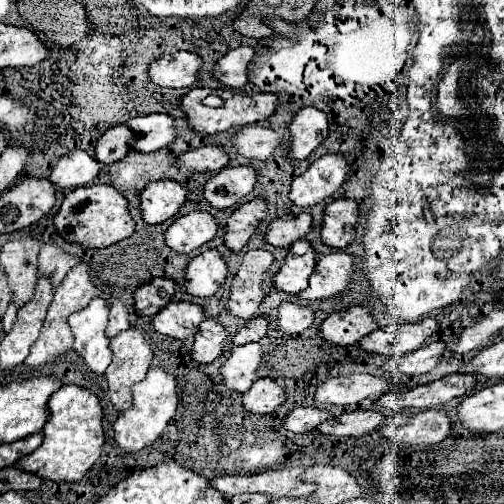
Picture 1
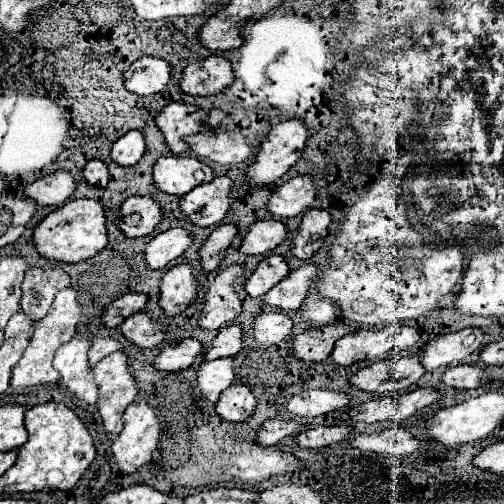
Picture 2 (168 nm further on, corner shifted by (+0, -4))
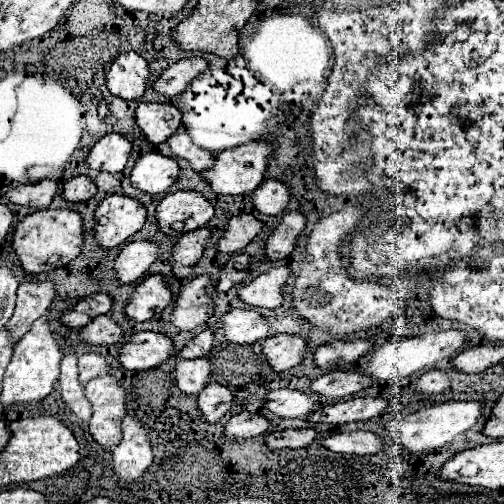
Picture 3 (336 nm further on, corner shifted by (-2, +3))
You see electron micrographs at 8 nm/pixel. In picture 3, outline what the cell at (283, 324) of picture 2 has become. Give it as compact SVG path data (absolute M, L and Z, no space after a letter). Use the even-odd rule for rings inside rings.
M244 308L244 310L232 310L228 314L222 314L220 318L222 334L228 342L234 344L254 344L266 338L268 334L268 318L262 318L256 310Z

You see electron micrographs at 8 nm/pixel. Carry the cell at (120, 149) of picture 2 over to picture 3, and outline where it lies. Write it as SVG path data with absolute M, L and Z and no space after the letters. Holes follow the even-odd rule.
M106 134L90 150L86 164L90 170L122 172L130 152L132 152L132 142L126 140L122 134Z

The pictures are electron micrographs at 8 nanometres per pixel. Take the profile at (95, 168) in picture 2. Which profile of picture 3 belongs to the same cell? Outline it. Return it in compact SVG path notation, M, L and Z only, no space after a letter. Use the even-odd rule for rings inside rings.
M78 176L64 184L62 198L68 202L88 202L94 194L96 194L96 184L88 176Z

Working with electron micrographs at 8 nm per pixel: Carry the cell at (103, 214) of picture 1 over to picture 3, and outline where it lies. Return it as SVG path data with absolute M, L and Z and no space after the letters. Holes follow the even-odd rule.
M40 210L18 222L12 234L12 250L26 274L40 274L66 266L82 250L82 216L74 210Z

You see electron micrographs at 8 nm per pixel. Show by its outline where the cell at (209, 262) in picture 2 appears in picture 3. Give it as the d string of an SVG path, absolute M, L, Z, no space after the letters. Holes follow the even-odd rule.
M200 228L200 230L192 230L188 234L182 234L182 238L178 238L178 242L174 244L174 248L170 252L170 260L168 260L172 264L174 278L190 280L192 266L202 258L208 236L210 236L210 230Z

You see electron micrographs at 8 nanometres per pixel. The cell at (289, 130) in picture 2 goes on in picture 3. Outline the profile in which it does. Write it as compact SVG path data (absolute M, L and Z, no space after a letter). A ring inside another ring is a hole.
M252 142L252 144L232 148L232 150L224 150L216 154L214 166L208 170L202 170L200 176L210 184L214 194L250 194L264 180L266 160L270 152L272 152L272 146L268 142Z

